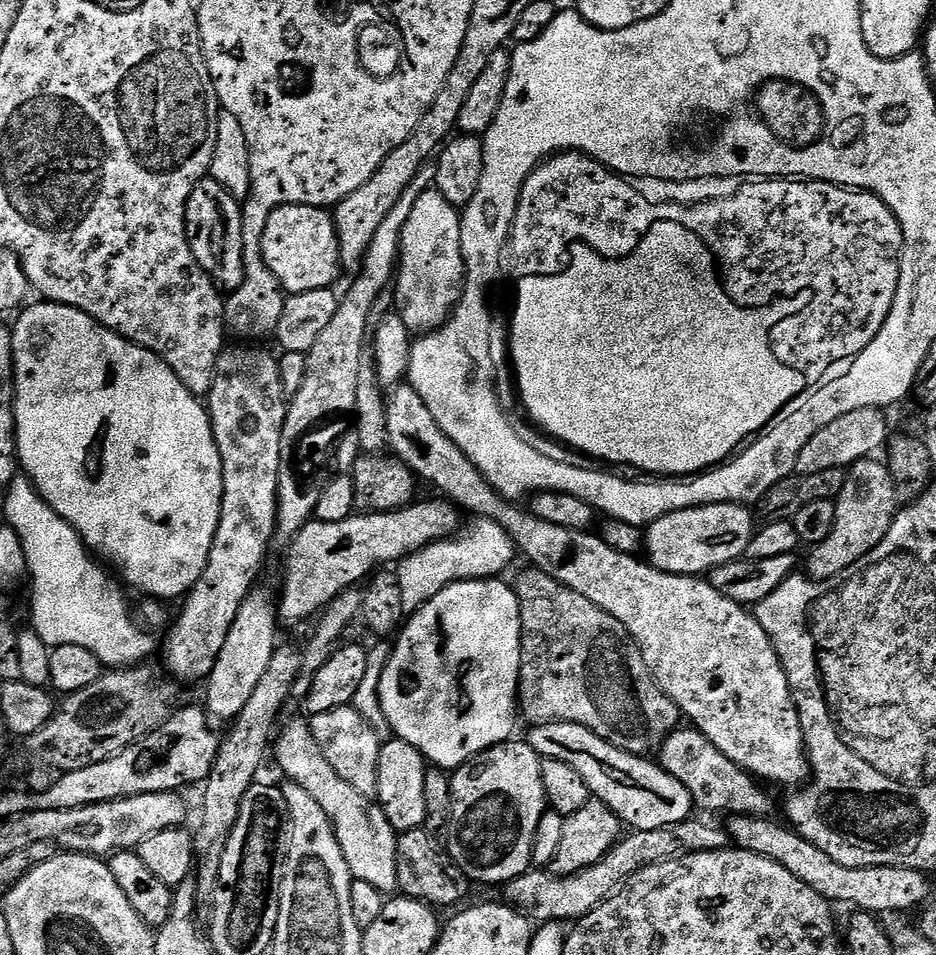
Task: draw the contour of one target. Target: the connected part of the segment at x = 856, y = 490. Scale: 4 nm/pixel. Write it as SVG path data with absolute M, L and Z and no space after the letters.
M876 458L860 460L847 469L844 485L835 499L834 526L828 537L809 551L812 553L808 556L806 572L811 579L829 580L842 574L842 570L866 558L866 554L886 538L898 511L898 501L891 470L887 463L878 461Z

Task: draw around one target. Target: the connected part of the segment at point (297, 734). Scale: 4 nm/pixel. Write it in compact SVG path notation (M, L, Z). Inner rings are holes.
M307 719L286 720L283 721L274 740L274 760L276 756L277 766L288 775L287 779L291 783L302 786L302 790L306 790L306 794L310 794L310 798L314 798L314 802L318 802L318 806L322 806L322 810L326 810L326 818L330 818L330 822L334 826L338 846L342 846L342 858L346 858L346 866L350 866L352 879L366 882L369 886L374 886L374 890L385 894L395 893L400 887L398 850L396 849L398 833L390 826L384 809L366 794L358 794L358 790L354 790L354 786L350 786L350 782L342 782L338 770L334 770L334 766L330 766L330 758L326 758L326 754L322 754L322 746L318 746L318 738L314 738L311 723Z

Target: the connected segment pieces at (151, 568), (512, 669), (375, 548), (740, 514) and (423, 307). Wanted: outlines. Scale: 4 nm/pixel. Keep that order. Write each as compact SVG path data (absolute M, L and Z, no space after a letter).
M51 302L39 303L33 308L25 307L15 317L16 328L11 329L12 353L16 359L16 459L19 467L23 475L31 480L40 497L63 520L70 522L70 526L74 526L74 530L84 539L88 551L101 561L109 560L116 564L117 570L124 575L123 583L129 589L137 588L145 592L145 597L161 602L169 602L175 596L183 598L196 585L198 578L202 578L202 570L206 570L210 546L214 546L214 534L218 530L222 510L222 458L212 433L212 419L208 417L207 407L201 397L185 388L174 370L166 366L166 362L162 362L141 344L134 344L117 332L103 328L96 320L91 320L76 308Z
M489 578L487 580L460 580L456 584L446 586L430 602L426 602L416 612L407 617L398 639L395 641L393 656L382 674L380 698L382 710L388 719L389 729L399 739L410 742L421 752L429 765L445 770L461 768L470 758L480 752L513 739L518 720L518 693L520 690L520 603L516 597L516 589L511 583L503 584L503 579Z
M436 499L440 500L432 500L429 504L413 502L396 511L353 514L342 522L322 522L315 518L309 520L308 525L286 548L288 557L284 560L284 589L278 592L279 619L311 621L324 611L335 596L355 589L359 580L367 581L381 566L392 566L395 560L397 563L403 561L405 556L417 555L423 548L435 544L437 540L453 539L461 531L461 509L447 499Z
M707 504L666 514L647 525L644 538L647 563L681 578L700 578L726 562L741 559L758 527L757 521L752 521L751 511L751 507L742 504Z
M429 190L414 202L410 219L402 226L400 260L394 277L394 304L413 334L432 334L448 323L466 289L462 254L461 213L442 194Z

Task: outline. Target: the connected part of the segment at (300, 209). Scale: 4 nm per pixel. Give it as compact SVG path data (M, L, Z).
M309 204L278 206L266 218L260 239L260 259L270 266L288 296L332 288L342 273L340 234L333 213Z

